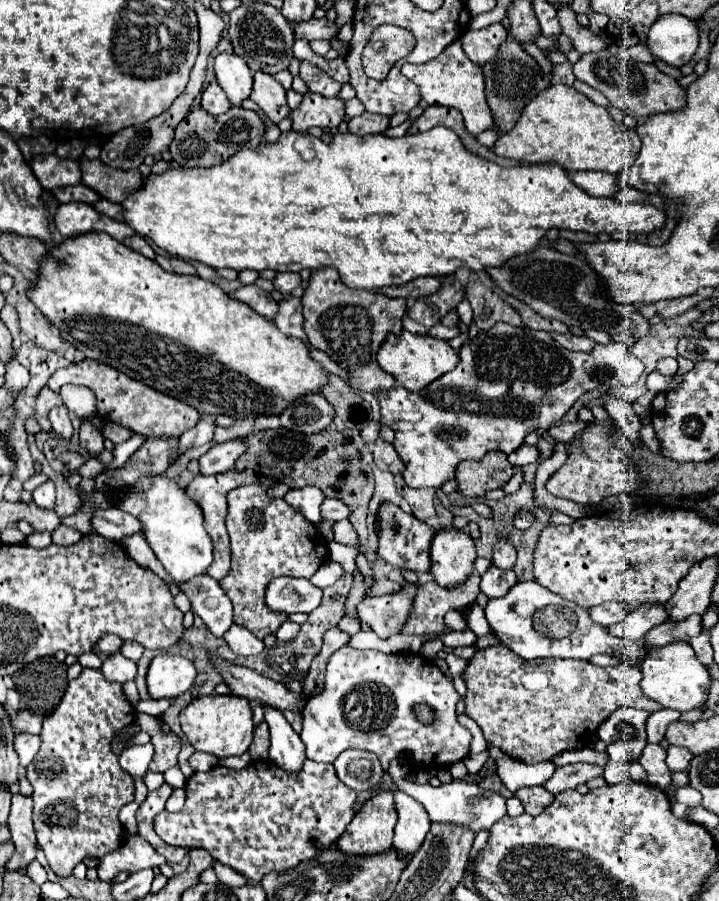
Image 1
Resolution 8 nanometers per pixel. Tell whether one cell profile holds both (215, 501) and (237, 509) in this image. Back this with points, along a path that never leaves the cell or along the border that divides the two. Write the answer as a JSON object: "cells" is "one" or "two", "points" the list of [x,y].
{"cells":"two","points":[[219,581],[225,578],[225,575],[228,575],[231,566],[229,536],[225,525],[228,509],[228,492],[241,485],[256,483],[258,477]]}

